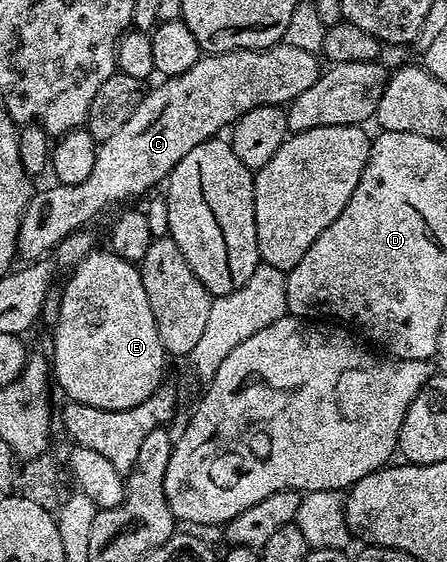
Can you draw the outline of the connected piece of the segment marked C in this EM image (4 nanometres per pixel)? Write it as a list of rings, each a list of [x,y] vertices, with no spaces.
[[[283,41],[273,43],[263,51],[225,51],[219,55],[206,53],[199,57],[192,69],[163,78],[159,87],[154,87],[151,91],[149,88],[143,94],[132,117],[128,117],[128,121],[124,121],[124,125],[120,125],[120,129],[112,133],[108,141],[98,144],[96,165],[92,165],[92,173],[88,173],[87,180],[80,185],[58,183],[54,187],[46,187],[43,191],[35,190],[31,194],[24,209],[24,217],[20,221],[18,255],[26,261],[37,261],[49,256],[60,241],[85,228],[89,219],[96,218],[98,211],[113,203],[122,203],[125,199],[153,192],[157,188],[154,186],[158,182],[159,186],[169,176],[170,170],[181,161],[184,153],[192,153],[196,145],[215,138],[222,130],[225,132],[244,113],[248,113],[248,109],[256,109],[260,105],[289,105],[318,79],[318,63],[320,64],[320,59],[315,52],[296,49],[296,45],[288,45]]]

